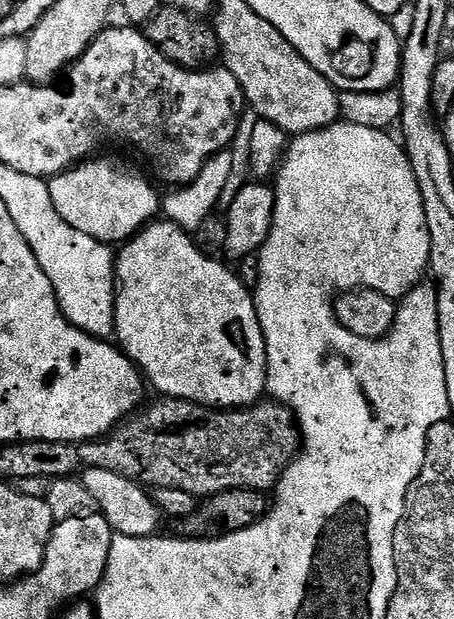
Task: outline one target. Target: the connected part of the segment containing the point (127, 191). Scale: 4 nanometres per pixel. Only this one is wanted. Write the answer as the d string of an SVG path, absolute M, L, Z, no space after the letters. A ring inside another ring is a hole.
M89 158L67 172L51 177L48 180L50 198L54 198L58 214L62 214L74 230L82 230L82 234L90 234L90 238L103 244L120 246L157 219L162 196L152 189L153 181L147 175L139 176L112 160L100 159Z

